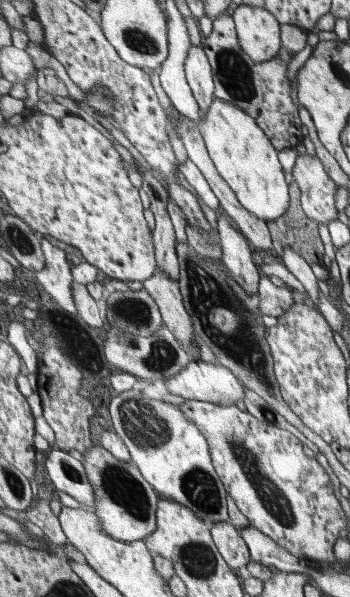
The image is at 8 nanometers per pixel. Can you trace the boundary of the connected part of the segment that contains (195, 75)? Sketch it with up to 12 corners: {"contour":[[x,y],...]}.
{"contour":[[202,45],[191,47],[186,73],[204,113],[217,98],[212,64]]}

